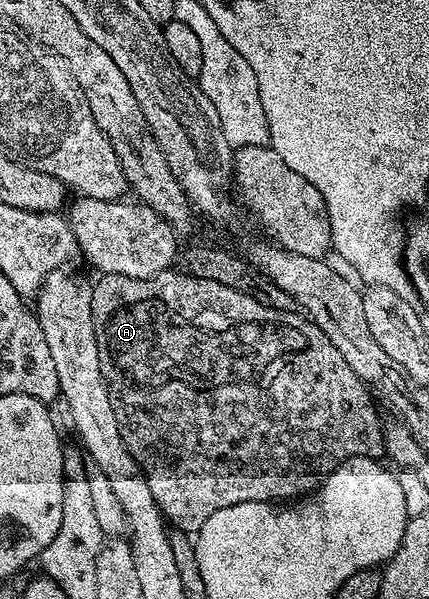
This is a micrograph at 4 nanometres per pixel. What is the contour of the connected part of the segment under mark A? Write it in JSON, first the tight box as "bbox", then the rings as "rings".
{"bbox":[91,270,385,533],"rings":[[[175,270],[160,272],[153,279],[102,274],[99,278],[101,280],[92,284],[91,313],[95,341],[99,345],[99,369],[103,369],[107,393],[111,397],[111,409],[115,409],[115,421],[119,421],[119,433],[128,445],[131,457],[141,466],[141,472],[145,474],[151,489],[151,497],[155,497],[161,514],[176,530],[195,533],[203,521],[207,521],[207,517],[219,513],[219,509],[227,509],[227,505],[239,505],[247,501],[293,501],[308,496],[343,461],[355,457],[380,460],[385,455],[383,418],[377,413],[378,404],[374,396],[365,383],[355,377],[355,369],[347,365],[343,353],[339,353],[339,349],[335,349],[335,345],[331,345],[331,341],[325,338],[316,321],[296,310],[280,311],[268,307],[258,296],[256,299],[256,294],[241,292],[219,281],[203,280]]]}

